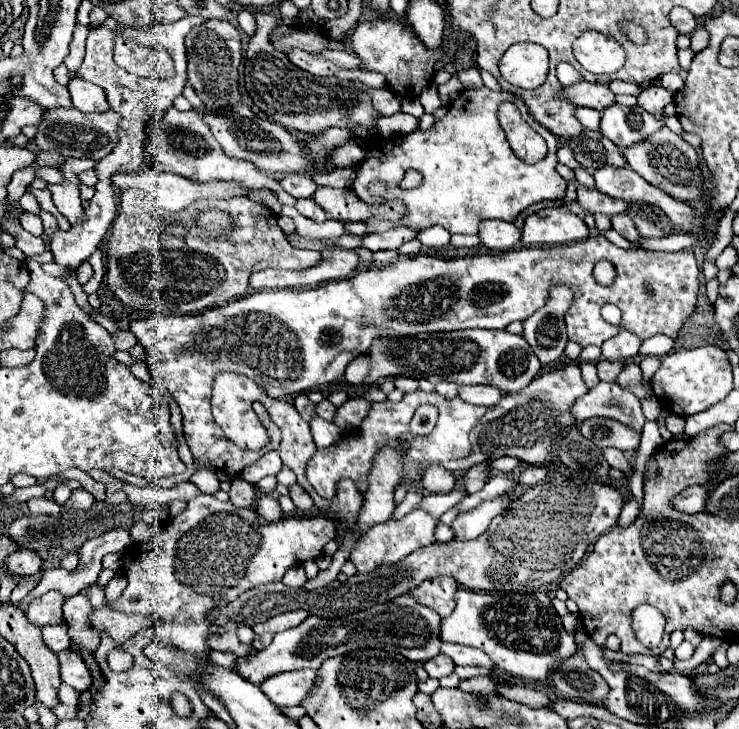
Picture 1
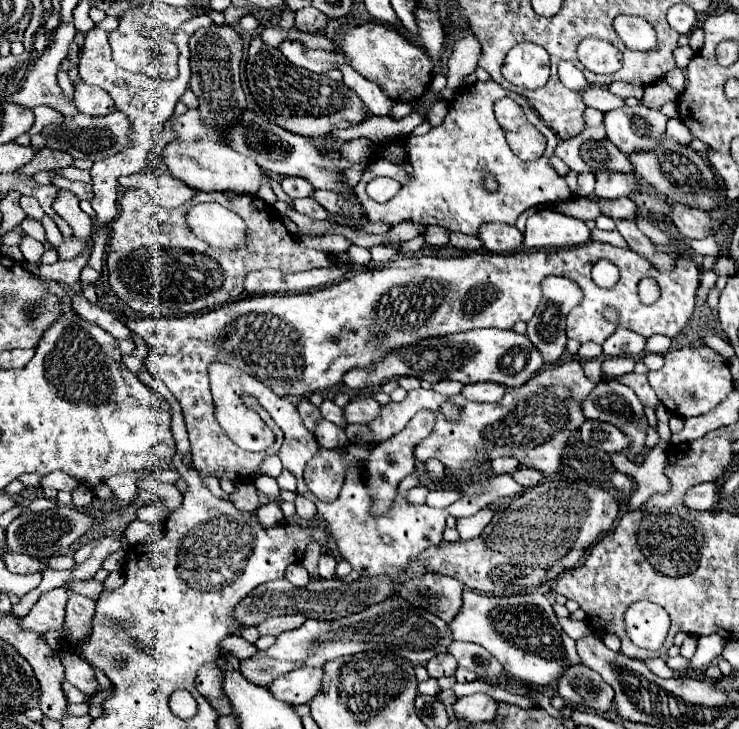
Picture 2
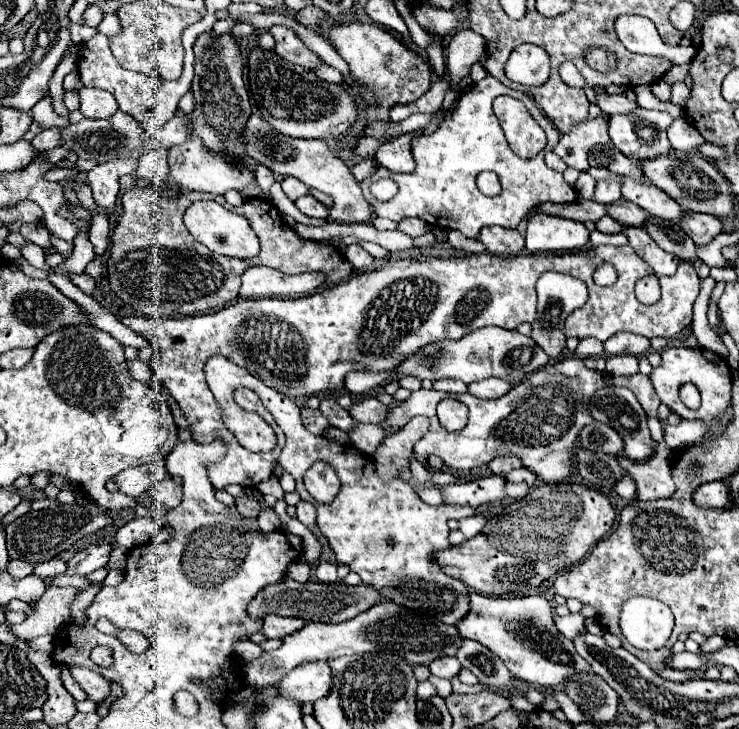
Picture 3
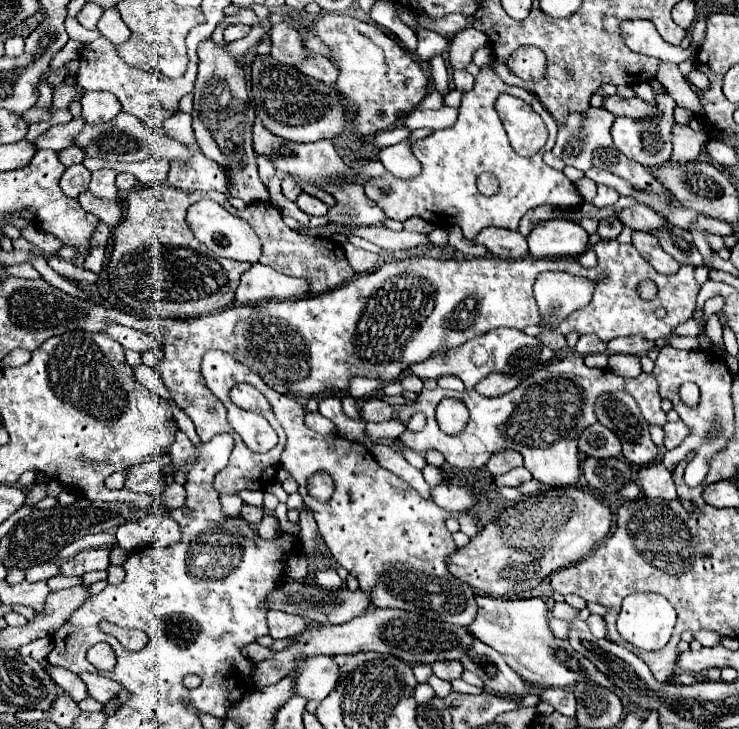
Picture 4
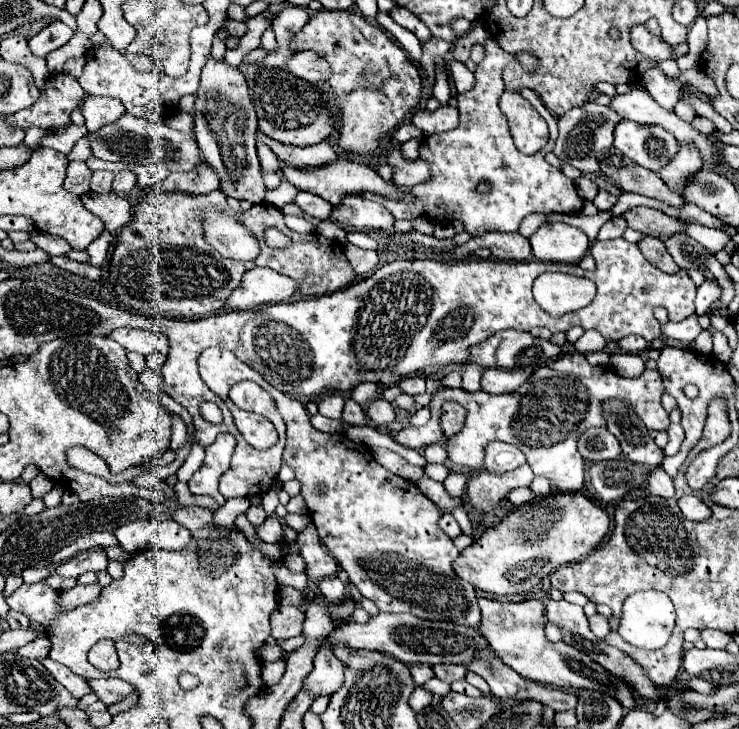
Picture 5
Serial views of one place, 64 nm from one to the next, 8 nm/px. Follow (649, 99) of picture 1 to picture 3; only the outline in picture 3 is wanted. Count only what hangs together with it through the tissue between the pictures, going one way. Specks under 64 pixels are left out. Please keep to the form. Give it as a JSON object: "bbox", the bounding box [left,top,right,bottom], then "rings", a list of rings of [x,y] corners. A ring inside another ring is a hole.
{"bbox":[652,80,672,102],"rings":[[[658,80],[658,82],[652,84],[652,94],[654,94],[660,102],[666,102],[666,100],[670,100],[672,90],[670,90],[670,86],[668,86],[664,80]]]}

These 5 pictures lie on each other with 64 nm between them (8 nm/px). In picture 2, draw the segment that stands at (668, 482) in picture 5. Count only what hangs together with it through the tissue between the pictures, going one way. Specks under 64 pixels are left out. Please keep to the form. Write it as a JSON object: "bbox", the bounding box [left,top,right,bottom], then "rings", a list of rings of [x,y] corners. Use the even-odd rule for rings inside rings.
{"bbox":[610,442,668,512],"rings":[[[660,442],[656,448],[652,448],[646,458],[642,460],[642,464],[636,464],[632,460],[628,460],[626,454],[616,452],[610,456],[614,468],[626,476],[632,476],[634,482],[638,484],[636,492],[630,496],[628,502],[628,512],[640,508],[648,496],[656,494],[656,492],[668,492],[668,478],[664,476],[664,456],[666,456],[666,442]]]}

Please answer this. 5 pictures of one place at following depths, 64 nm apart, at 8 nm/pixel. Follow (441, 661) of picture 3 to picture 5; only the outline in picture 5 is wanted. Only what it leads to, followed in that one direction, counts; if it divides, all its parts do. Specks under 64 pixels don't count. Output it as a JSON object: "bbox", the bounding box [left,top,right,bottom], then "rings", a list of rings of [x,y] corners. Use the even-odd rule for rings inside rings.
{"bbox":[432,664,466,684],"rings":[[[436,664],[432,670],[434,670],[436,678],[440,678],[448,684],[452,684],[454,680],[462,680],[466,676],[466,668],[460,664]]]}

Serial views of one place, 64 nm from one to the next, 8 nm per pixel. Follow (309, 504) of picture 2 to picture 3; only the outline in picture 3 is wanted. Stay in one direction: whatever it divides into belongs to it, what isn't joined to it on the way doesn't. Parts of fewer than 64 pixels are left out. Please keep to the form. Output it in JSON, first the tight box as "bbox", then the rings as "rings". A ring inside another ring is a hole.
{"bbox":[296,500,316,528],"rings":[[[300,500],[300,502],[296,504],[296,518],[298,518],[304,526],[312,528],[312,526],[316,524],[316,508],[314,508],[310,502]]]}

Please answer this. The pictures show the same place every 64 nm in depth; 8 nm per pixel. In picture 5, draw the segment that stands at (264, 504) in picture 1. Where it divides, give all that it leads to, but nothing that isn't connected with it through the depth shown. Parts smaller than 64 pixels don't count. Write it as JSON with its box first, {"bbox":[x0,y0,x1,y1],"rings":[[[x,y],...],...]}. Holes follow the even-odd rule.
{"bbox":[256,516,282,544],"rings":[[[268,516],[256,530],[258,538],[262,542],[272,542],[272,544],[278,544],[282,542],[282,522],[276,518],[276,516]]]}

